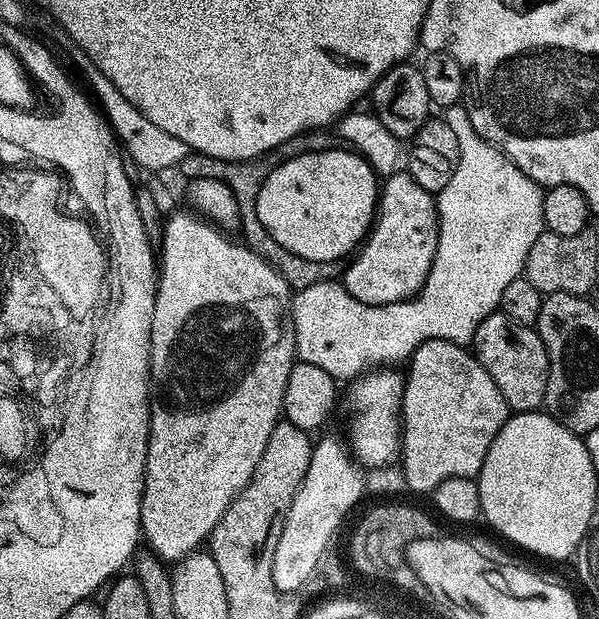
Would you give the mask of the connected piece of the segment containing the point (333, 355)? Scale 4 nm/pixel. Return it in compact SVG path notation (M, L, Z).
M465 106L445 108L444 118L448 129L456 133L460 161L452 173L452 181L448 181L448 185L444 185L444 189L436 195L438 248L426 284L418 290L418 294L401 299L399 303L370 307L367 303L356 301L356 297L349 295L345 286L338 282L310 283L299 295L297 292L293 296L297 358L324 369L324 373L336 381L354 381L375 369L390 369L398 365L394 363L405 364L415 349L424 345L424 341L443 339L469 348L480 321L499 310L504 288L525 272L528 253L546 226L542 200L544 191L540 184L529 179L499 147L493 147L484 137L480 137L480 133L476 133L476 129L472 129Z

